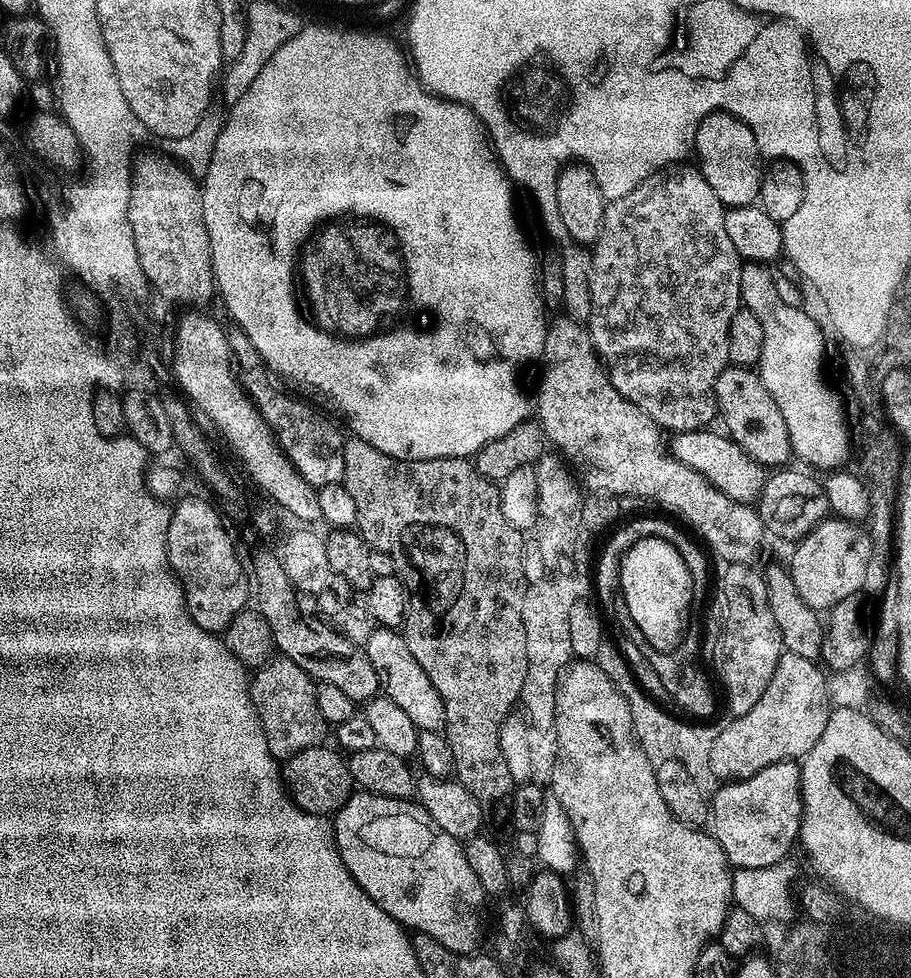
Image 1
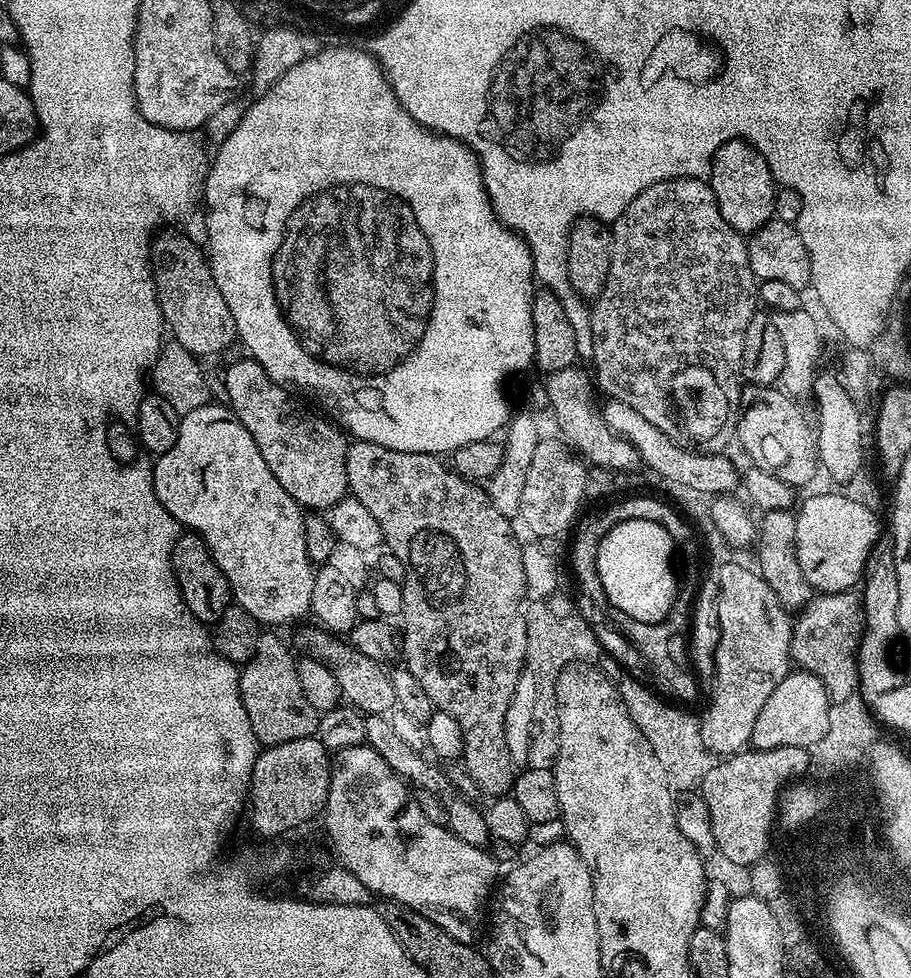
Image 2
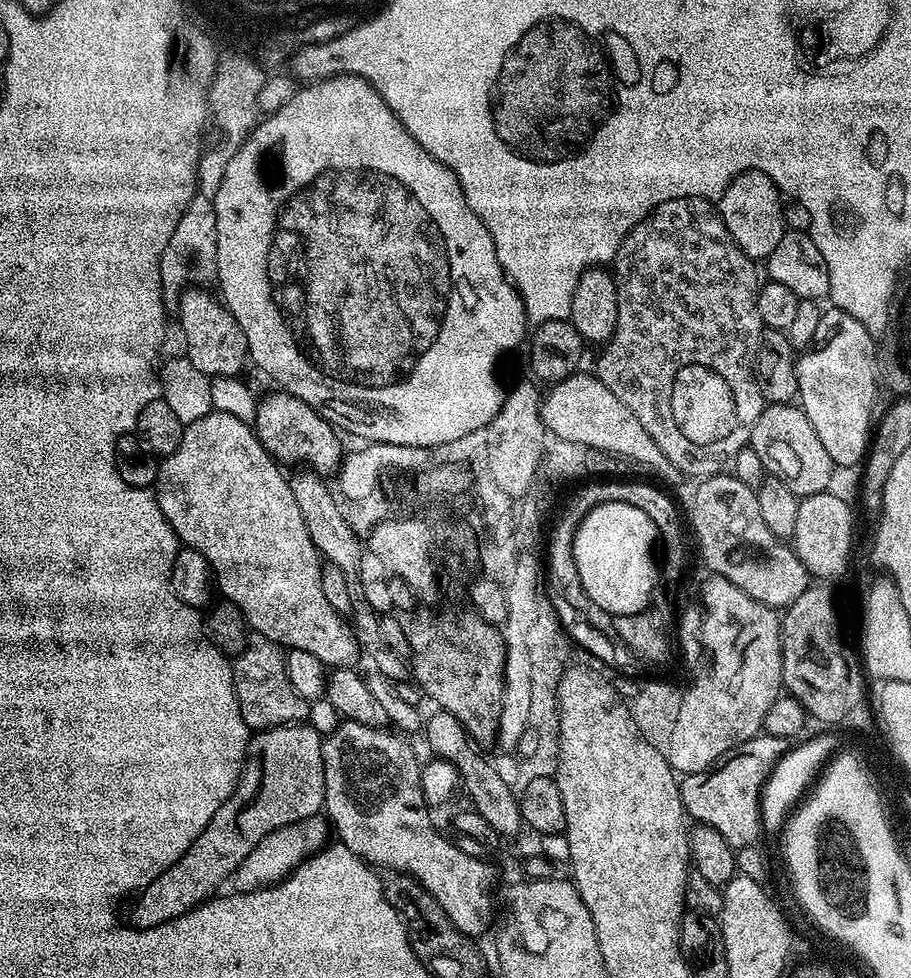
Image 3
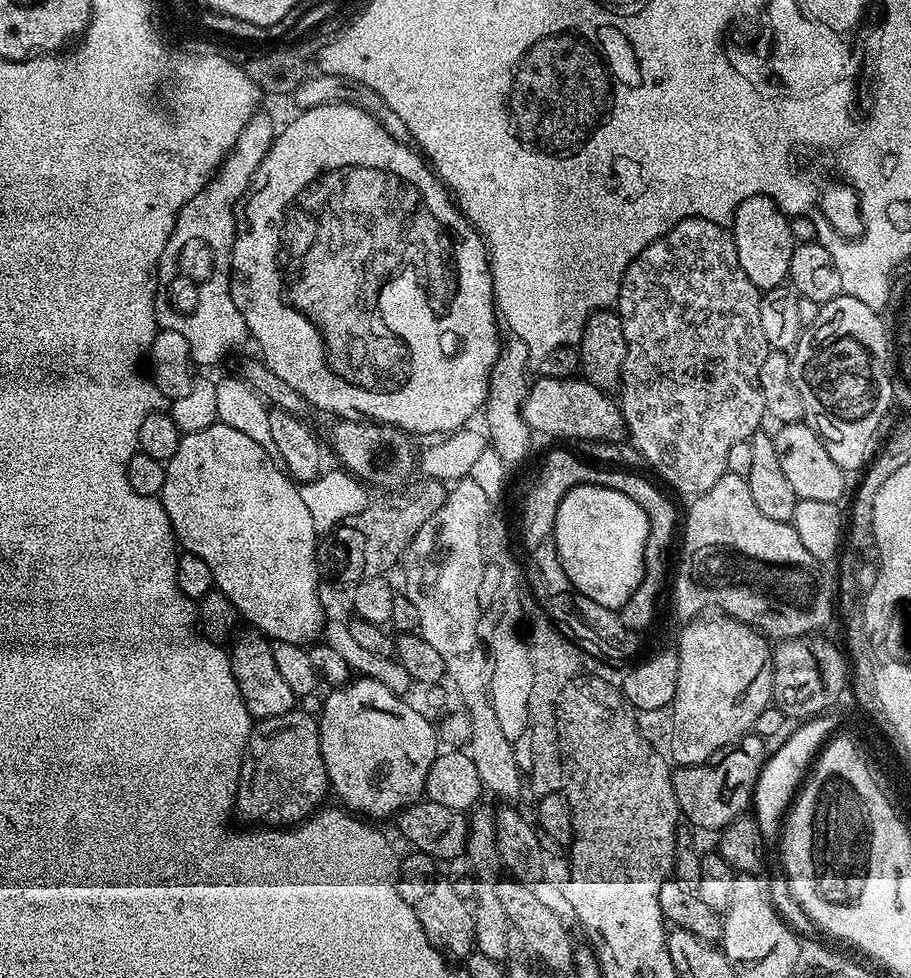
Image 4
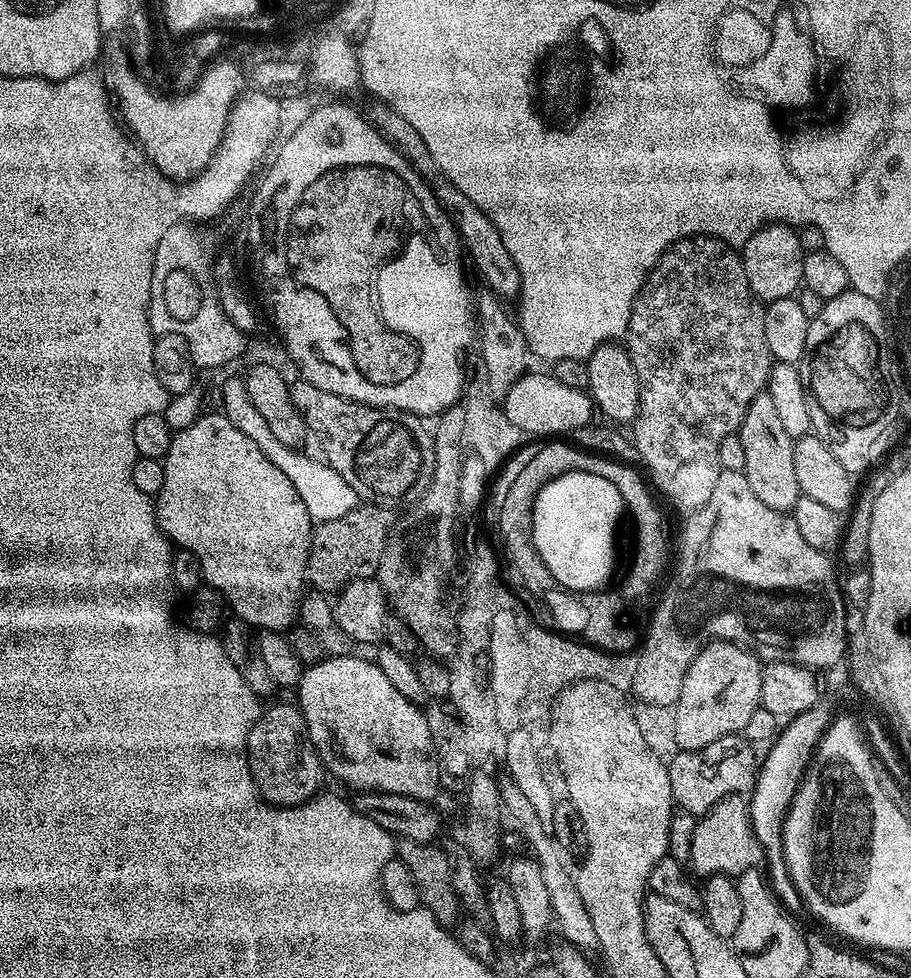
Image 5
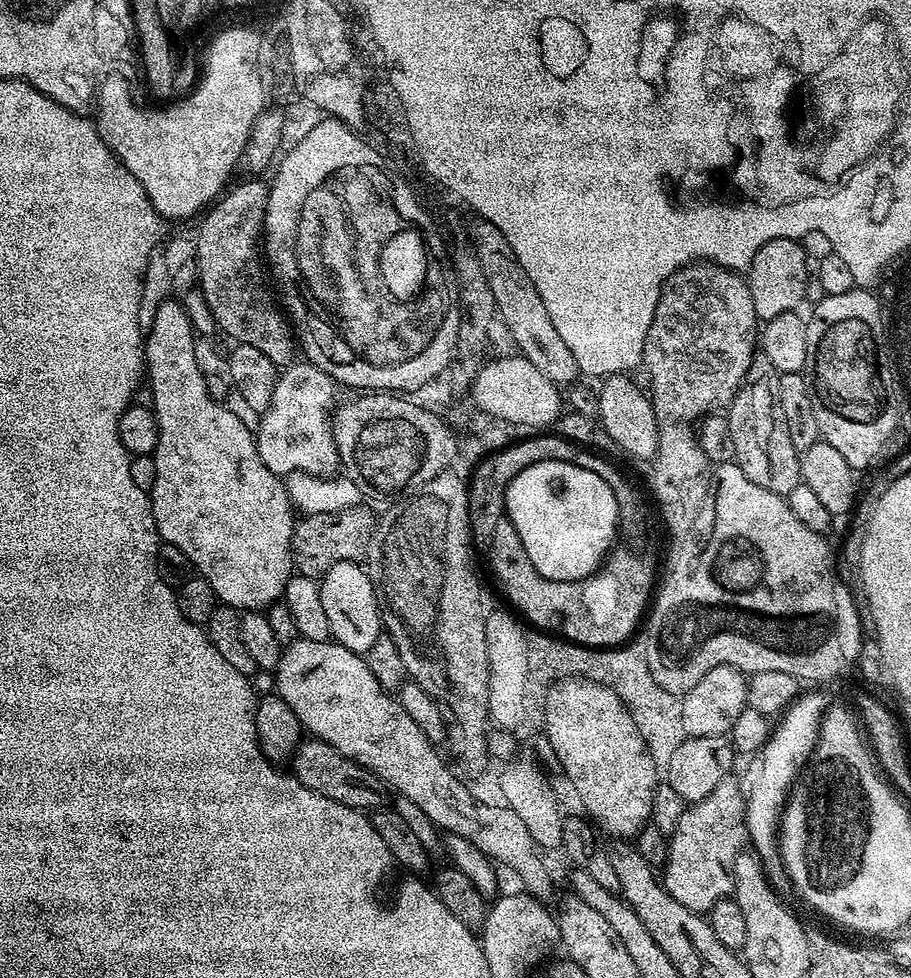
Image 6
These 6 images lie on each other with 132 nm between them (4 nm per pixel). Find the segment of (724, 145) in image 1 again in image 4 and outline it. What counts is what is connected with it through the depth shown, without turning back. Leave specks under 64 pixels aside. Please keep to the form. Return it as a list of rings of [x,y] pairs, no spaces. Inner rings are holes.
[[[751,196],[736,207],[730,221],[732,241],[738,250],[738,262],[746,270],[746,278],[761,290],[779,288],[789,279],[791,256],[797,248],[788,225],[789,217],[768,196]]]

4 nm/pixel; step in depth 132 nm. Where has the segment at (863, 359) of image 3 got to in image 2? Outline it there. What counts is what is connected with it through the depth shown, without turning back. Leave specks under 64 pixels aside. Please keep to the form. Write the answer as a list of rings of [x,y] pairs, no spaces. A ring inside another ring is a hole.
[[[821,371],[812,381],[811,395],[816,396],[816,420],[814,416],[814,435],[816,437],[816,455],[821,469],[828,471],[836,482],[845,482],[854,477],[859,468],[865,467],[864,448],[860,445],[861,409],[851,400],[850,394],[843,388],[841,377],[834,371]]]

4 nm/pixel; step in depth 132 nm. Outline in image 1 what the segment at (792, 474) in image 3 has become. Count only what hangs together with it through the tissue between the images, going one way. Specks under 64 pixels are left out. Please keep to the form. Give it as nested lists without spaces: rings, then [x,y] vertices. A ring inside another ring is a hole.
[[[729,366],[722,374],[718,374],[716,383],[716,403],[719,415],[724,416],[723,427],[733,442],[742,446],[750,458],[758,463],[771,466],[784,466],[793,459],[792,442],[786,428],[786,418],[782,418],[782,410],[778,410],[778,402],[766,390],[755,371],[744,366]]]

